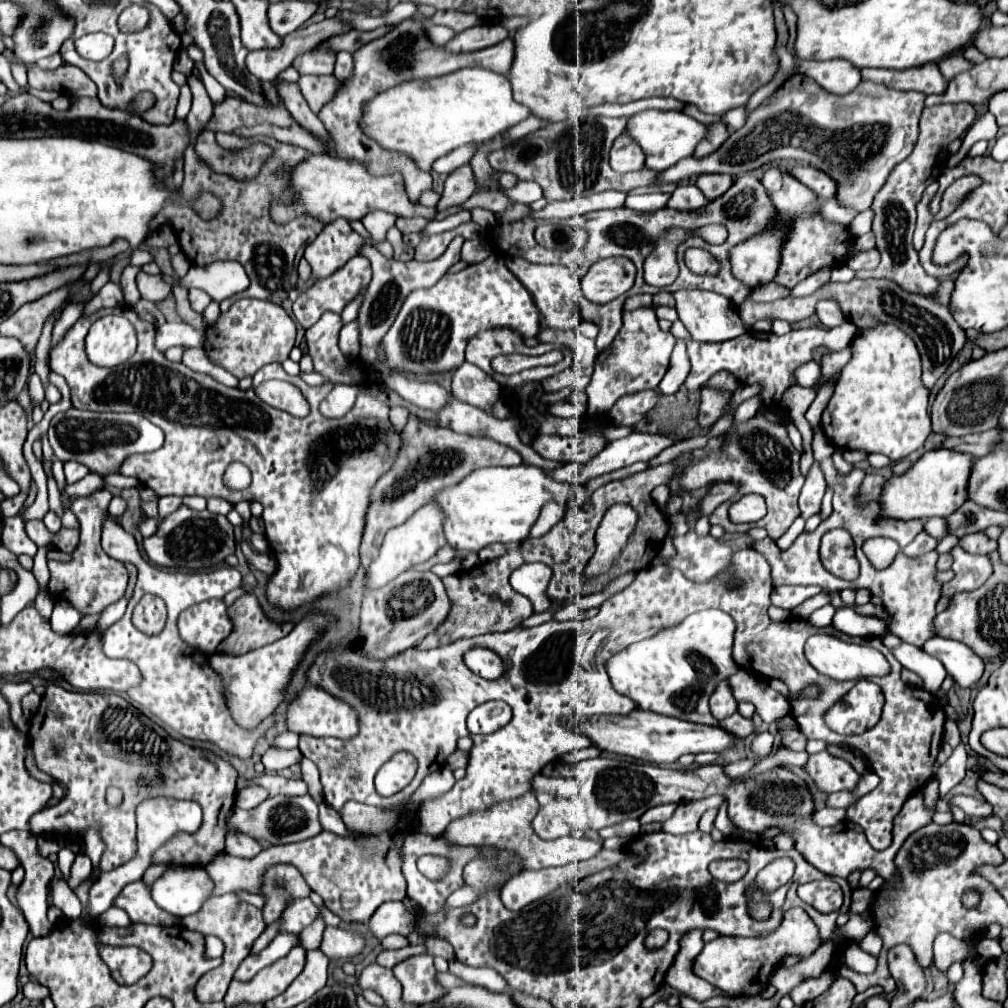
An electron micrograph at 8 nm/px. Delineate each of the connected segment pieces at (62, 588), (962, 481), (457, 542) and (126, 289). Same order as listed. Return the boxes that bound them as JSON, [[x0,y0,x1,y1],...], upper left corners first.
[[49,489,127,615],[881,449,975,519],[433,465,589,555],[121,265,141,303]]

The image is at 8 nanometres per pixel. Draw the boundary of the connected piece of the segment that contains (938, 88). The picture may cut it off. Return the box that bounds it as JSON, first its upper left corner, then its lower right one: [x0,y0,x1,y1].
[861,65,949,95]

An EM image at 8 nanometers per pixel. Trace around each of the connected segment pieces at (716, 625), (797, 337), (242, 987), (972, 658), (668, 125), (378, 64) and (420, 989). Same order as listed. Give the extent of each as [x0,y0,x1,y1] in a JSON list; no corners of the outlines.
[[607,609,747,737],[671,319,857,405],[225,947,307,1005],[923,636,985,687],[627,109,707,171],[319,17,515,205],[393,953,447,1007]]

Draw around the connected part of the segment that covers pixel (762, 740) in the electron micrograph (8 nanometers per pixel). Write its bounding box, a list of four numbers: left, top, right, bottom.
[751,732,774,757]

